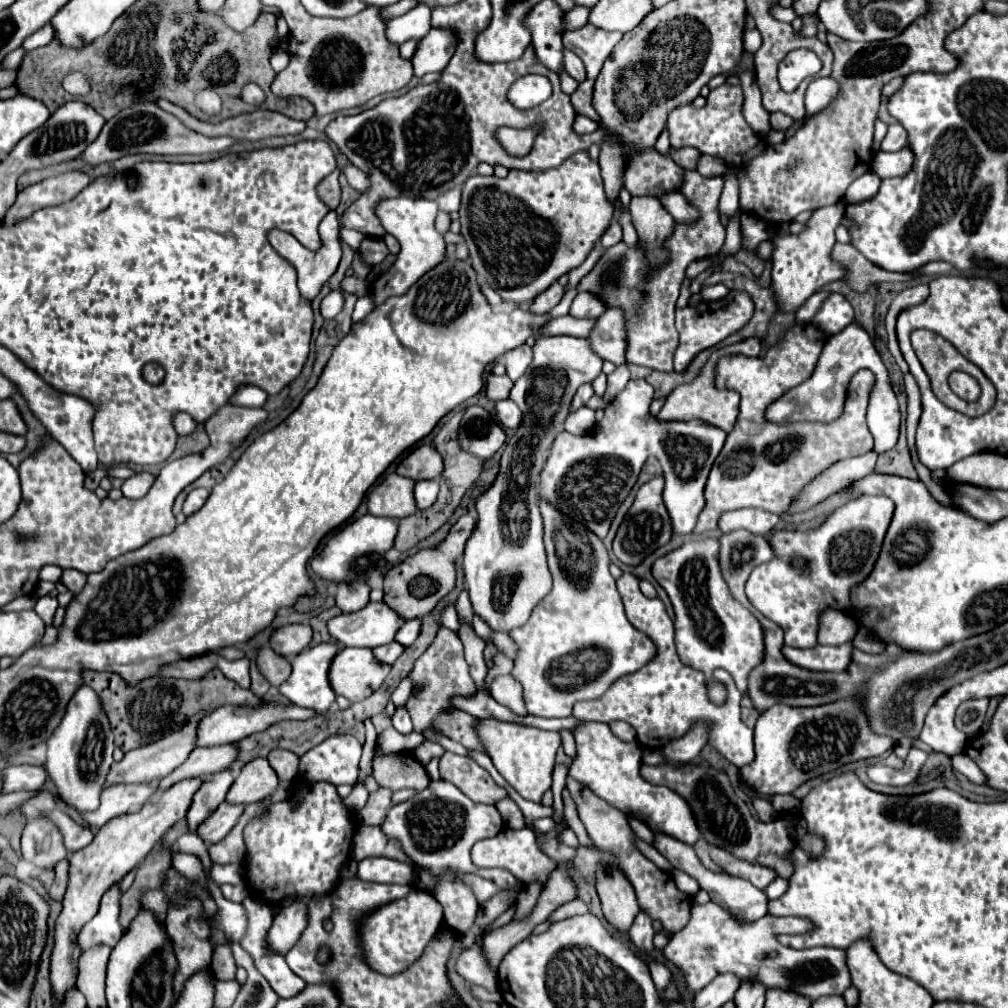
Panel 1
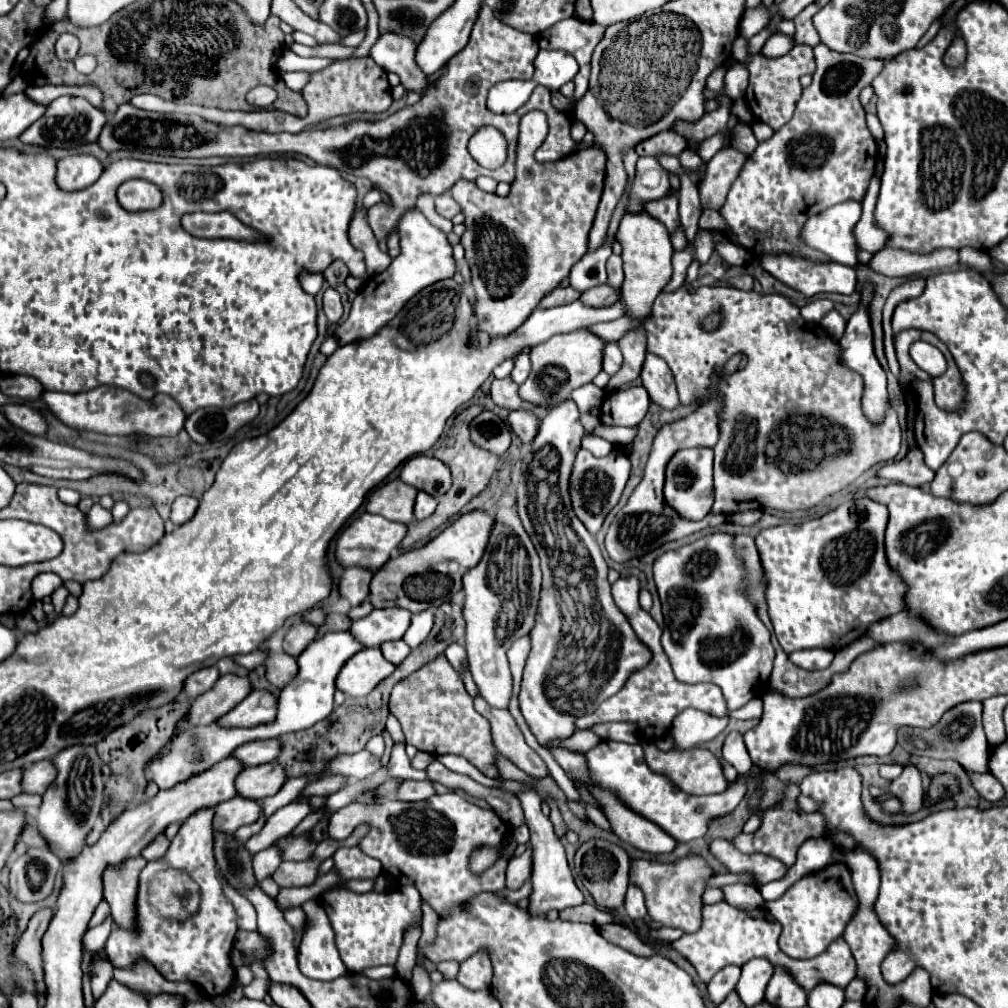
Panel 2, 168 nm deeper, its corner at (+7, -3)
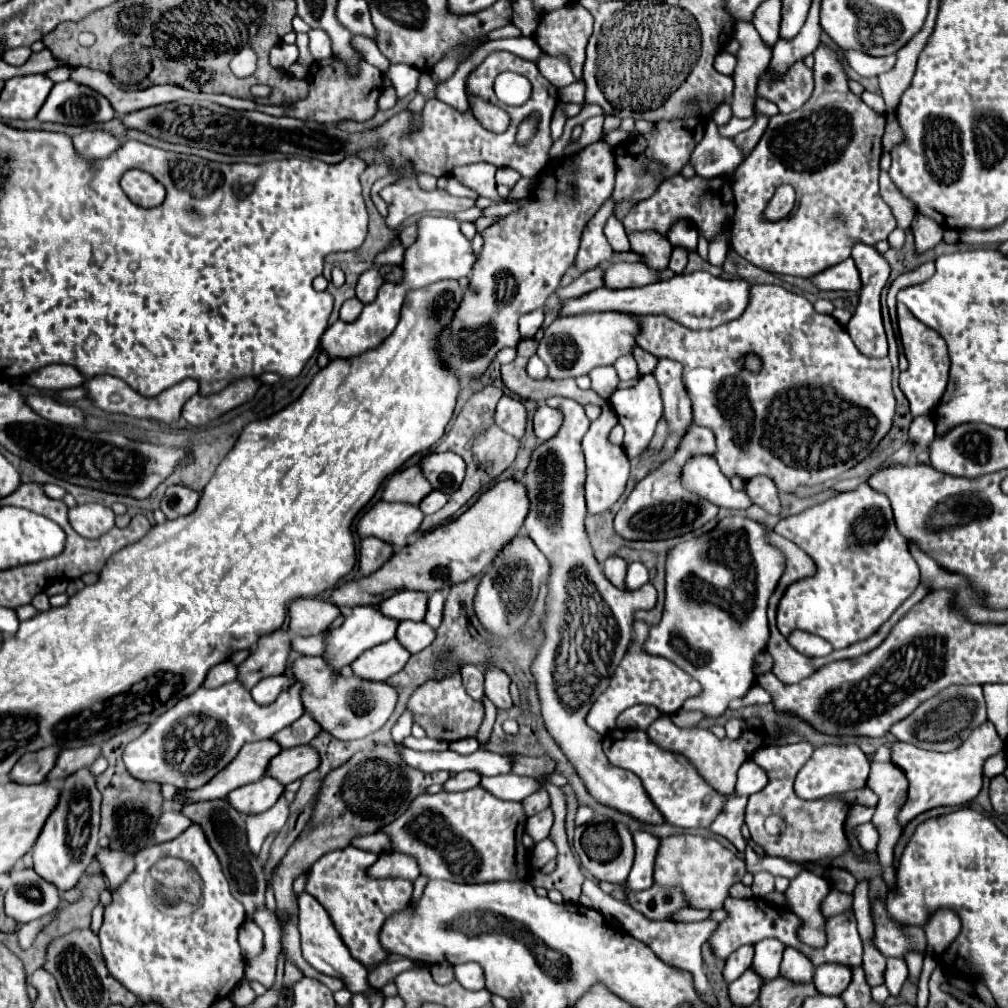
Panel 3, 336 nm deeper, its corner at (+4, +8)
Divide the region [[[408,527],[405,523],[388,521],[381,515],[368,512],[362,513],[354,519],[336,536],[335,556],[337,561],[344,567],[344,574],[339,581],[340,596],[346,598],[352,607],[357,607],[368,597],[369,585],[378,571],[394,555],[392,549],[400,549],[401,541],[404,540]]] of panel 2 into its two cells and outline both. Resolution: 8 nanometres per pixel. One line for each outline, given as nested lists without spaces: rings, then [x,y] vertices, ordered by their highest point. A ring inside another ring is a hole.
[[[364,512],[337,534],[335,556],[344,568],[358,566],[372,572],[378,571],[394,555],[392,549],[400,549],[407,531],[405,523],[388,521],[381,515]]]
[[[358,566],[344,568],[343,572],[339,581],[340,596],[346,598],[352,607],[357,607],[368,597],[374,572]]]

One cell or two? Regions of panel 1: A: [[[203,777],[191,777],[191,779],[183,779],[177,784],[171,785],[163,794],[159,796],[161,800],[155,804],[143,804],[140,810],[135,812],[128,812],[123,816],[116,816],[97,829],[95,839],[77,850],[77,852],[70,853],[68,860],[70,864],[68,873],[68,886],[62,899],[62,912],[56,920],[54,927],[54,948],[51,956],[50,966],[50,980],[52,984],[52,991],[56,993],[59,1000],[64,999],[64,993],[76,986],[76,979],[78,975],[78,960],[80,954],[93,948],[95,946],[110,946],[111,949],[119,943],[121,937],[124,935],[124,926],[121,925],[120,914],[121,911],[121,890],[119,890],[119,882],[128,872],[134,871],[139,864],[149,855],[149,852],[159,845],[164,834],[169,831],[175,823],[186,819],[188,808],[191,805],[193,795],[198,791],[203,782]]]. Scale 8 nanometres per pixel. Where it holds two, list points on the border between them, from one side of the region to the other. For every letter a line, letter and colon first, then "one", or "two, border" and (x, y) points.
A: two, border (118, 883), (113, 883), (102, 894), (97, 911), (79, 930), (76, 940), (82, 951)

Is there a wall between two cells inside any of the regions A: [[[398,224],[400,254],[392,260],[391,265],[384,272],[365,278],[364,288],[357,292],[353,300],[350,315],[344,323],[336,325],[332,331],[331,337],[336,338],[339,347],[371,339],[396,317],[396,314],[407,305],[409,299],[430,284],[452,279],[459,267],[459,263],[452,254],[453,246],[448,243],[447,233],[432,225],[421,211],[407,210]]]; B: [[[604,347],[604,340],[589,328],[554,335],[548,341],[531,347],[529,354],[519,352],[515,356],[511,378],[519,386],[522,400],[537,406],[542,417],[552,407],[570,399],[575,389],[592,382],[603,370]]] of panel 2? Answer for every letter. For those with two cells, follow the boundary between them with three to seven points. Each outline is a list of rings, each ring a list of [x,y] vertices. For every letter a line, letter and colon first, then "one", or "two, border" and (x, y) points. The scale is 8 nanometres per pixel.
A: one
B: two, border (529, 354), (529, 375), (518, 385)

